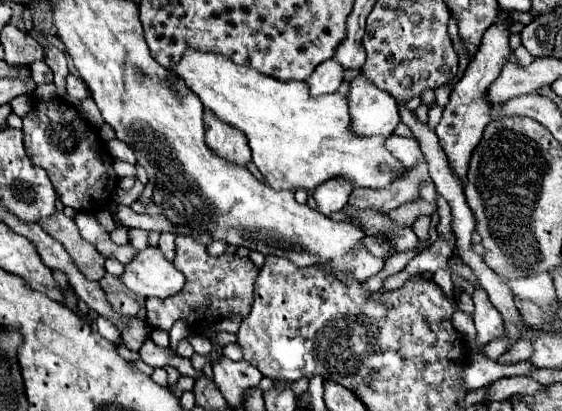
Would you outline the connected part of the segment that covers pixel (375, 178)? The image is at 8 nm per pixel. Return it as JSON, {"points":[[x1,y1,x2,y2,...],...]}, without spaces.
{"points":[[190,48,184,50,180,62,172,68,172,74,178,76,184,82,184,86,202,100,206,110,214,112,218,120,236,126,246,136,256,168,264,174,264,178,274,190,314,190,322,182,340,174,352,178,360,188,384,188,398,178,398,174,378,170,382,162,396,166,396,160,384,150,384,138,356,138,354,134,348,134,348,100,338,92,310,96,304,82,276,80,266,74,260,74,254,68,236,66,230,58,224,58,220,54]]}

